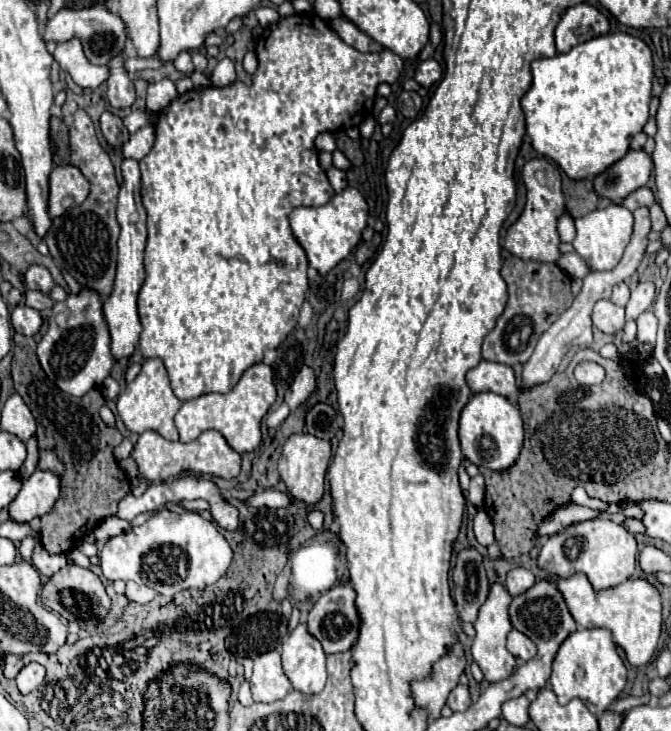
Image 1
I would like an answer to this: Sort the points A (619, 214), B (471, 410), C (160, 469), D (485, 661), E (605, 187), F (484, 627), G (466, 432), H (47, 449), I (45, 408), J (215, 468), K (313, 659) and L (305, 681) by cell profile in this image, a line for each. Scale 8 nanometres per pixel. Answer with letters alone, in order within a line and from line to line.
A
B G
C J
D F
E
H I
K L

